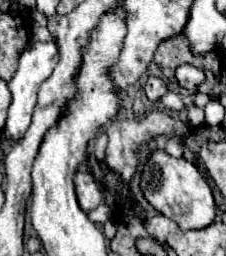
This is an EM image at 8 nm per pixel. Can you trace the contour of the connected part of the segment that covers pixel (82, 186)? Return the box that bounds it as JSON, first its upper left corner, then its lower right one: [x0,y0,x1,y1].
[74,172,102,212]

